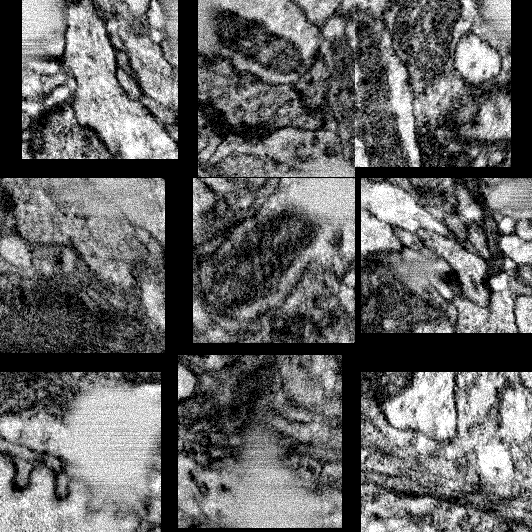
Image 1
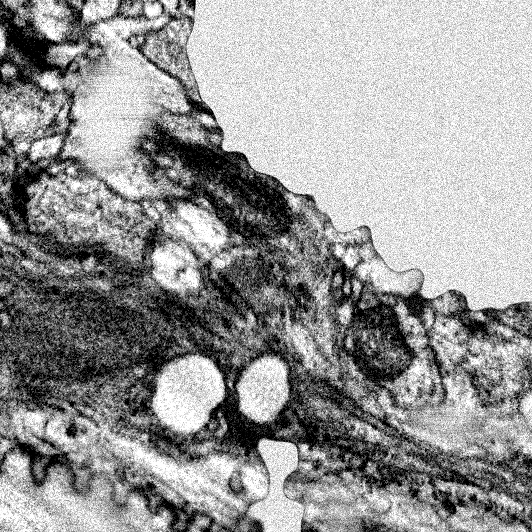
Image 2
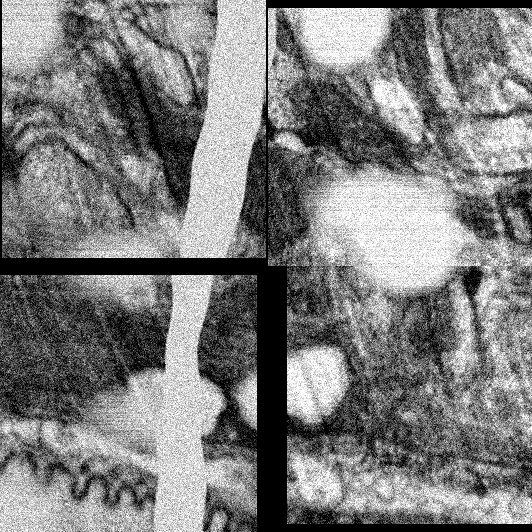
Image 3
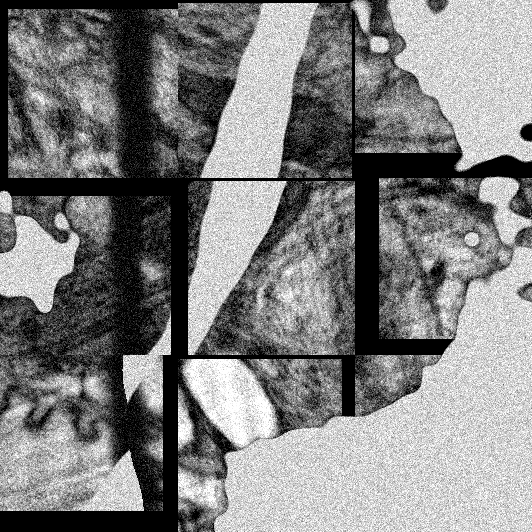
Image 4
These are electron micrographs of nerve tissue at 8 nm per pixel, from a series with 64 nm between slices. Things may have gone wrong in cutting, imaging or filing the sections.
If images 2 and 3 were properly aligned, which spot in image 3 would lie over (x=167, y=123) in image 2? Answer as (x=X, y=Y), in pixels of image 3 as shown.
(x=165, y=113)

